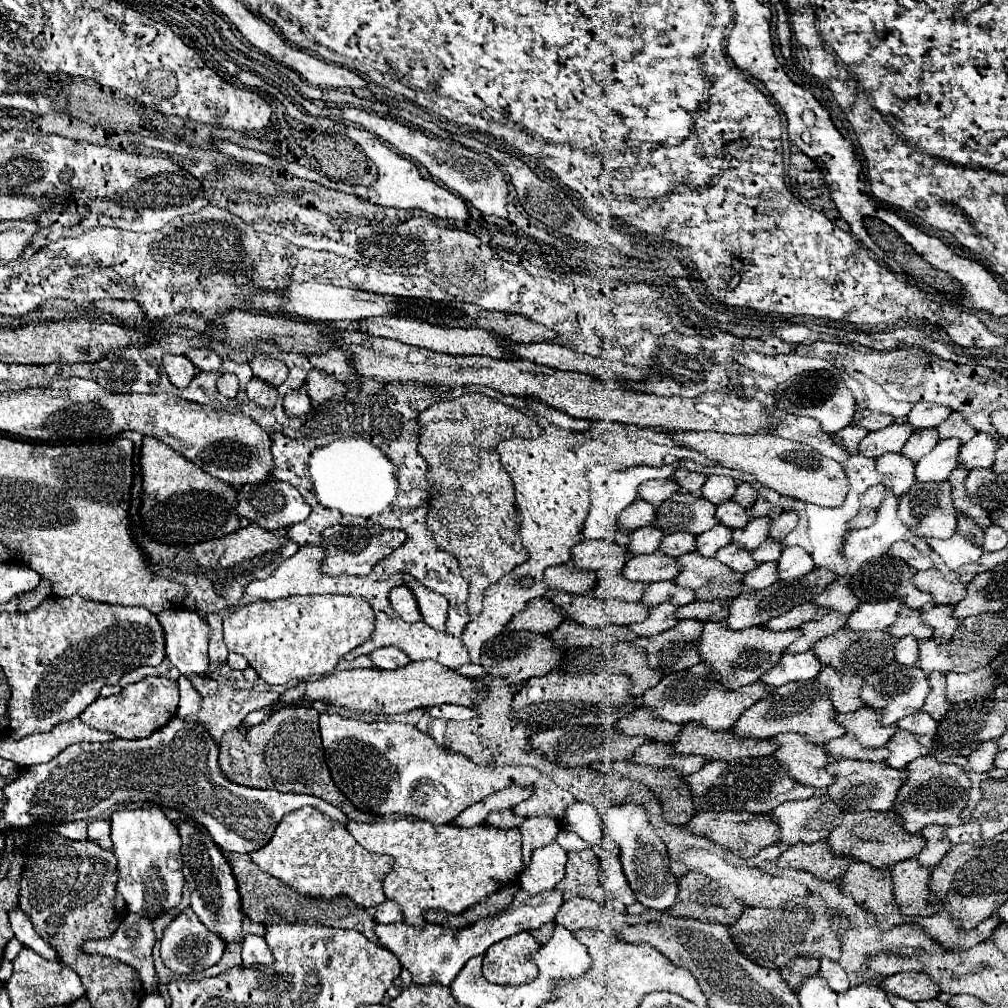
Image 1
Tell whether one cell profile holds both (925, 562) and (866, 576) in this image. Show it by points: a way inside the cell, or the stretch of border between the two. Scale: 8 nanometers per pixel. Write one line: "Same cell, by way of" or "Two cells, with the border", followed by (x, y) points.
Two cells, with the border (889, 555), (891, 557), (899, 558), (900, 560), (905, 561), (905, 563), (907, 563), (907, 565), (912, 570), (914, 570), (914, 572)

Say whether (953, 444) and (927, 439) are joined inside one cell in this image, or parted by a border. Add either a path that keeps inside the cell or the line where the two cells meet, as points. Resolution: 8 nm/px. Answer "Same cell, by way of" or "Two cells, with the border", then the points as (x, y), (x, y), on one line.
Two cells, with the border (914, 464), (917, 464), (923, 457), (925, 457), (925, 455), (927, 455), (927, 453), (930, 453), (940, 440)

